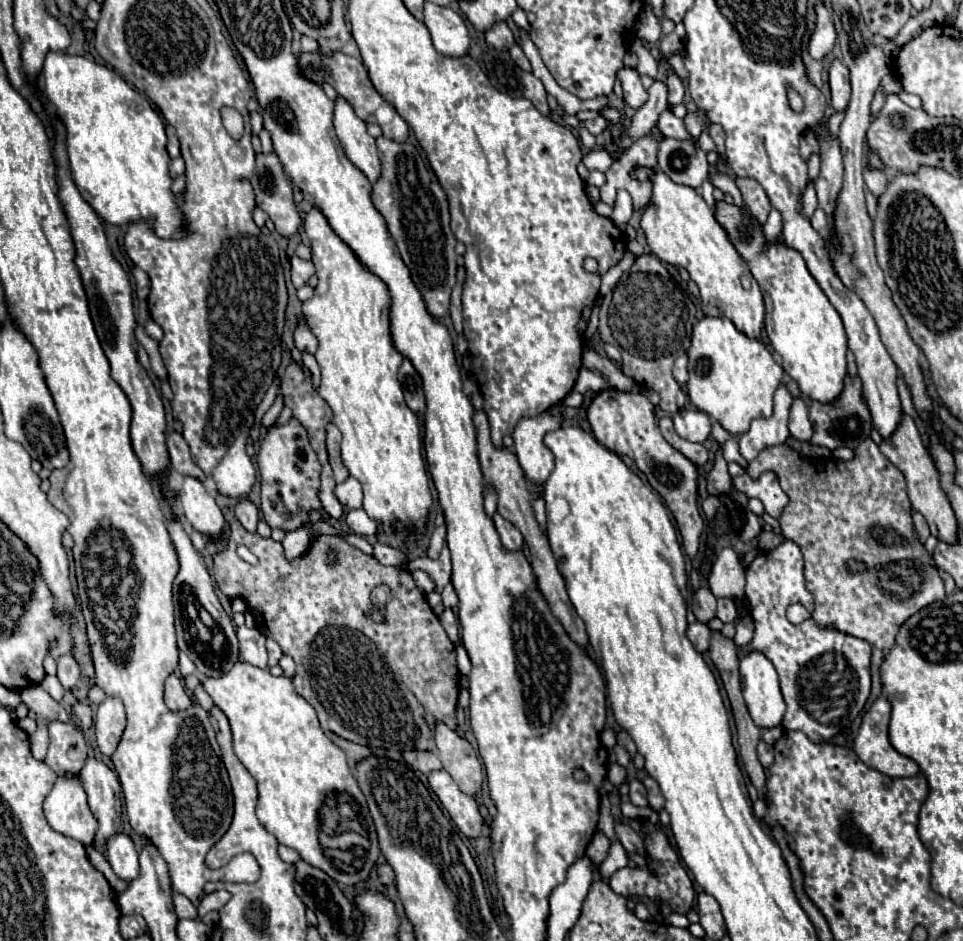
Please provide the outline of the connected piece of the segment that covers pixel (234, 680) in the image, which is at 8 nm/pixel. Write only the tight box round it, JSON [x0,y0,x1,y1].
[203,663,377,887]

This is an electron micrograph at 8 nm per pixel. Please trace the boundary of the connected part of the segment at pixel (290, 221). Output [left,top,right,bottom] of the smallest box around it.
[251,153,301,237]

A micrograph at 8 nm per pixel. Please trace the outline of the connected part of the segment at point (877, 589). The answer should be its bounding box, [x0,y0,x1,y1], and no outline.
[747,439,945,649]

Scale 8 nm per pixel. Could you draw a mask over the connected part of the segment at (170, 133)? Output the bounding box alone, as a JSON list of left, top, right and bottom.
[165,125,181,159]

